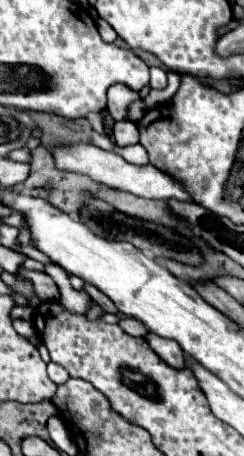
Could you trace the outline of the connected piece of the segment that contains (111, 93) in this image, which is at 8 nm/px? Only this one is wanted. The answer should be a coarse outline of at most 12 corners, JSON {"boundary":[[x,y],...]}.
{"boundary":[[112,85],[106,108],[115,121],[124,119],[128,105],[140,93],[126,85]]}

